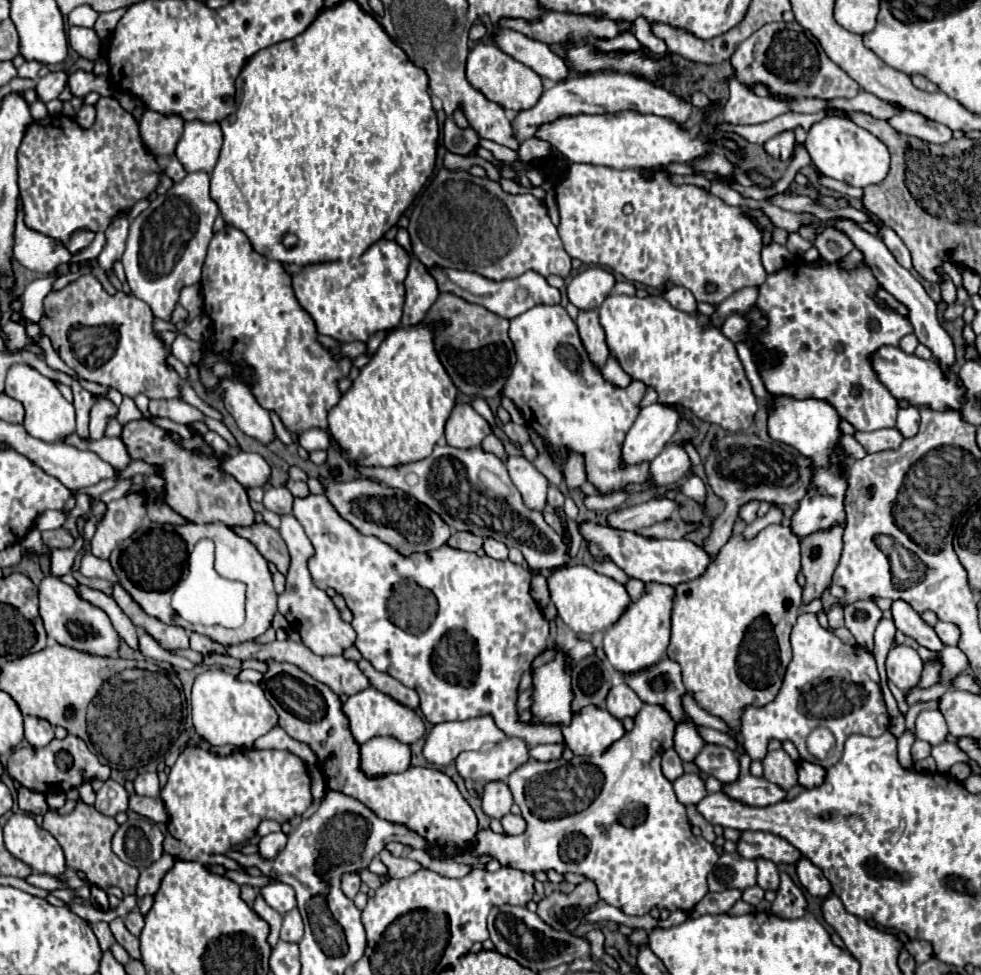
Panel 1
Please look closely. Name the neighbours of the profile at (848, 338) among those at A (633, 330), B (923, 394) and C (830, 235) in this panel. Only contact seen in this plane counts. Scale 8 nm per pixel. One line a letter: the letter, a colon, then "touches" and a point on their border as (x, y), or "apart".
A: touches (726, 335)
B: touches (875, 372)
C: touches (829, 261)

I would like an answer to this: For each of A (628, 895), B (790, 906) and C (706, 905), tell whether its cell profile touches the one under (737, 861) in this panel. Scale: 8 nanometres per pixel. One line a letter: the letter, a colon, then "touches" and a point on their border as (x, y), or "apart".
A: touches (709, 872)
B: apart
C: touches (726, 889)

